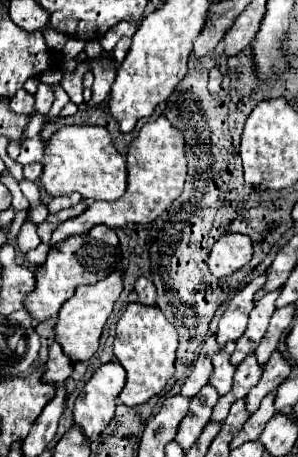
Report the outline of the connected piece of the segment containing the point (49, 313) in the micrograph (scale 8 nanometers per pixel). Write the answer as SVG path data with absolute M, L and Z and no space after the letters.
M107 225L93 227L87 235L73 235L57 245L53 245L47 253L47 261L35 269L37 287L33 293L25 297L25 309L37 321L45 321L59 313L61 305L75 293L79 285L91 285L105 279L109 273L117 271L121 265L121 249L119 239L113 229Z

